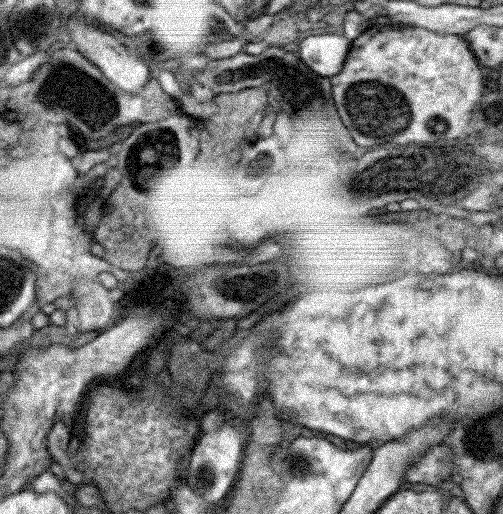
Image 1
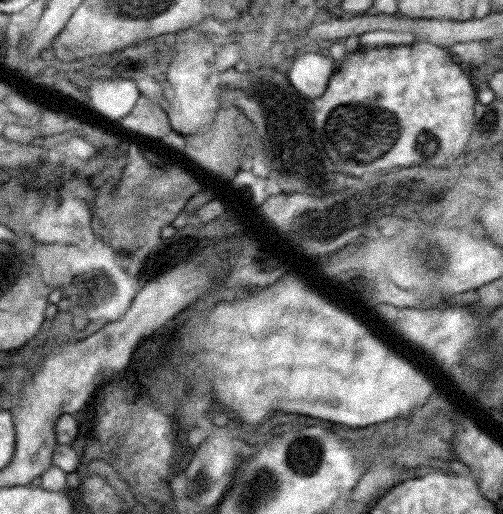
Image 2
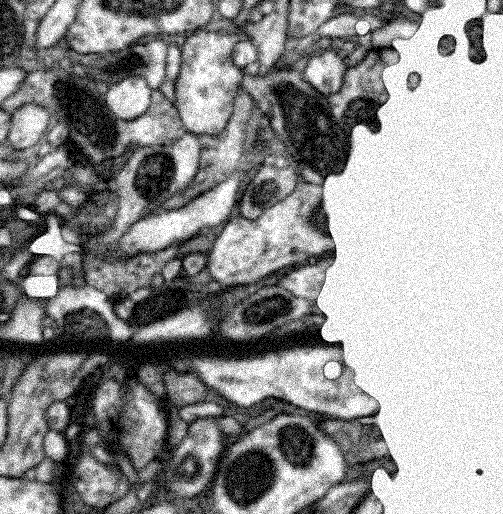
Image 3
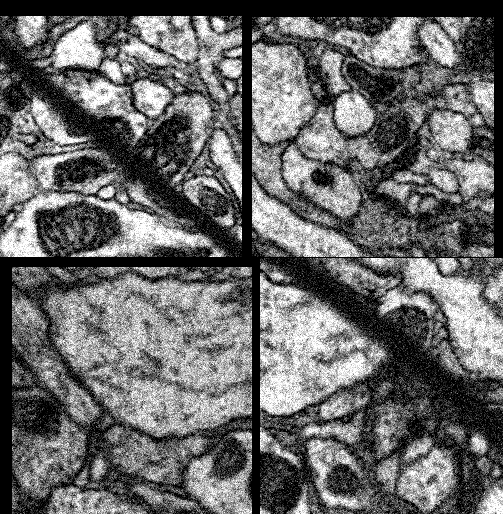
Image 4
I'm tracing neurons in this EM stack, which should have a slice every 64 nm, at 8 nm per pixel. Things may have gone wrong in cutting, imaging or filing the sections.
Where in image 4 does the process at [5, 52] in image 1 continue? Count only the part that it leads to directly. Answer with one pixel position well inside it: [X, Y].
[486, 37]

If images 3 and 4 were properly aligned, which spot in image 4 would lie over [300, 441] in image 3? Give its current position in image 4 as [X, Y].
[225, 456]

